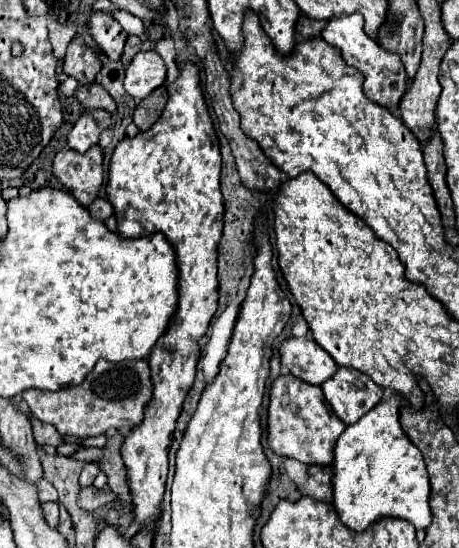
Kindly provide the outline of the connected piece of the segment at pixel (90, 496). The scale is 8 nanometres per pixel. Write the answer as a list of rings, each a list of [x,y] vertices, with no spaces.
[[[90,485],[90,487],[82,487],[80,507],[88,509],[88,511],[96,511],[98,507],[108,505],[108,503],[112,503],[116,499],[118,499],[118,495],[108,485],[102,487],[102,489],[96,489],[94,485]]]

